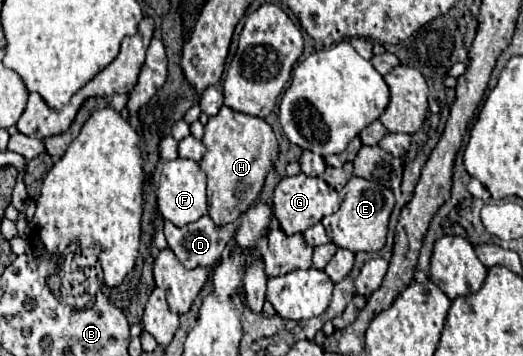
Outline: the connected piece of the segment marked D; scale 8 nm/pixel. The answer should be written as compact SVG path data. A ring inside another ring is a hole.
M202 216L198 222L186 226L164 224L164 234L170 250L186 268L212 266L224 254L228 242L234 236L234 224L216 226L210 216Z

